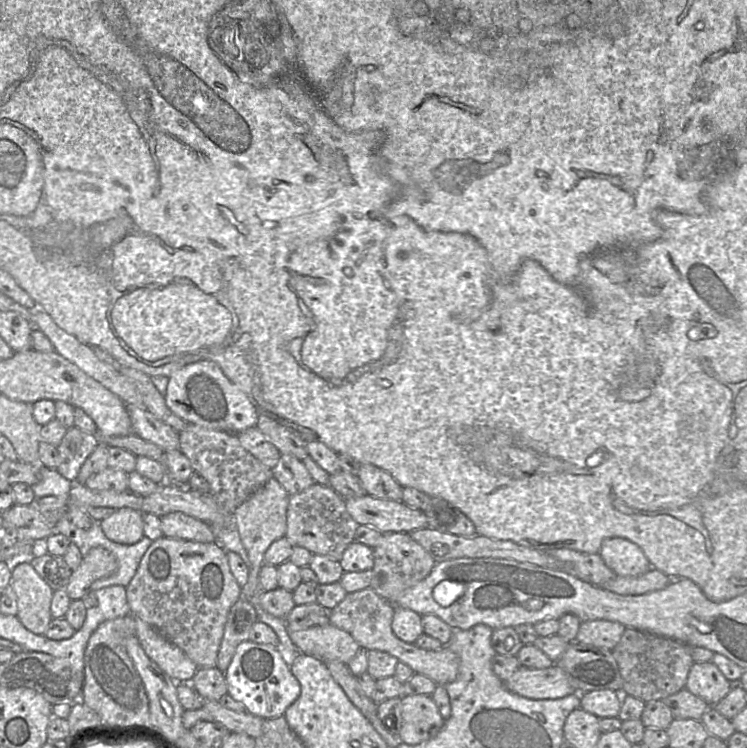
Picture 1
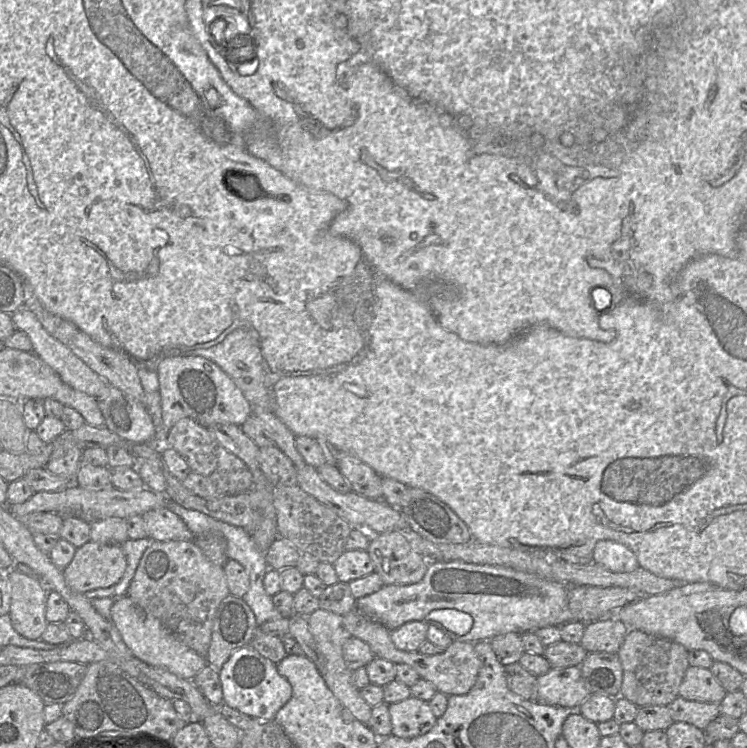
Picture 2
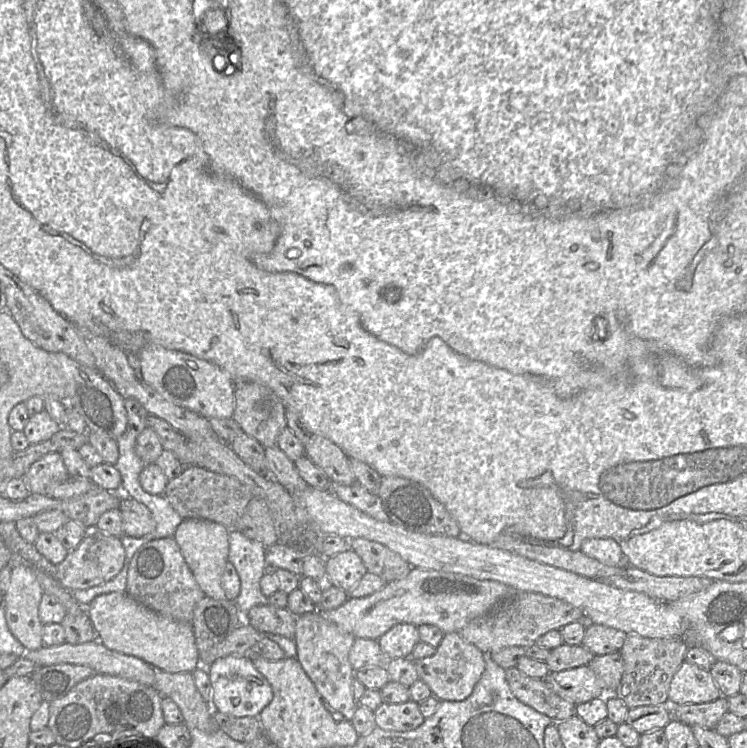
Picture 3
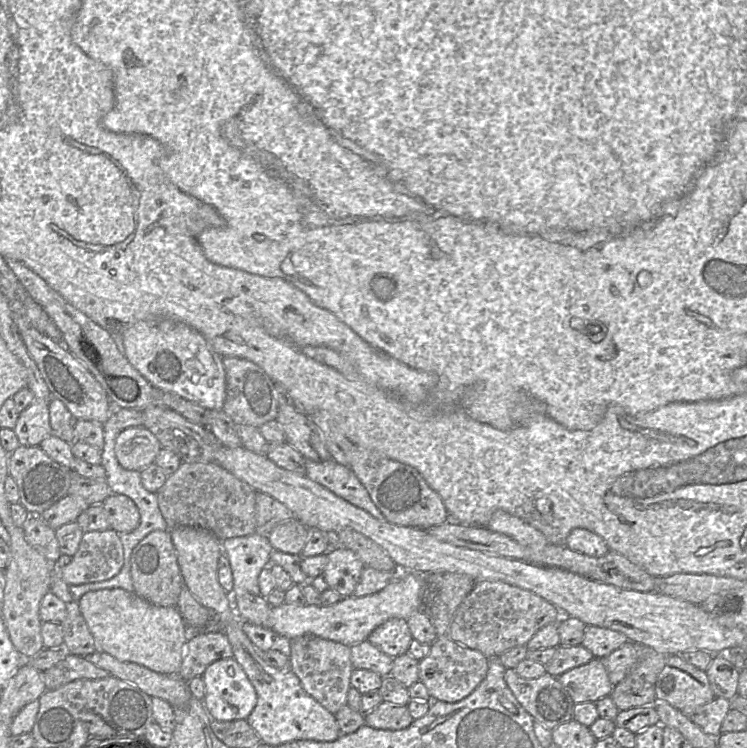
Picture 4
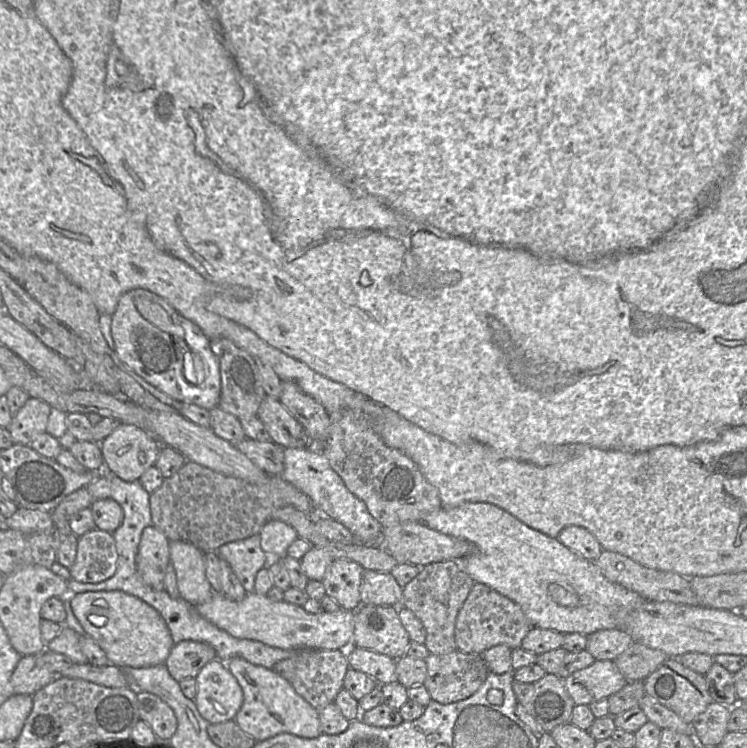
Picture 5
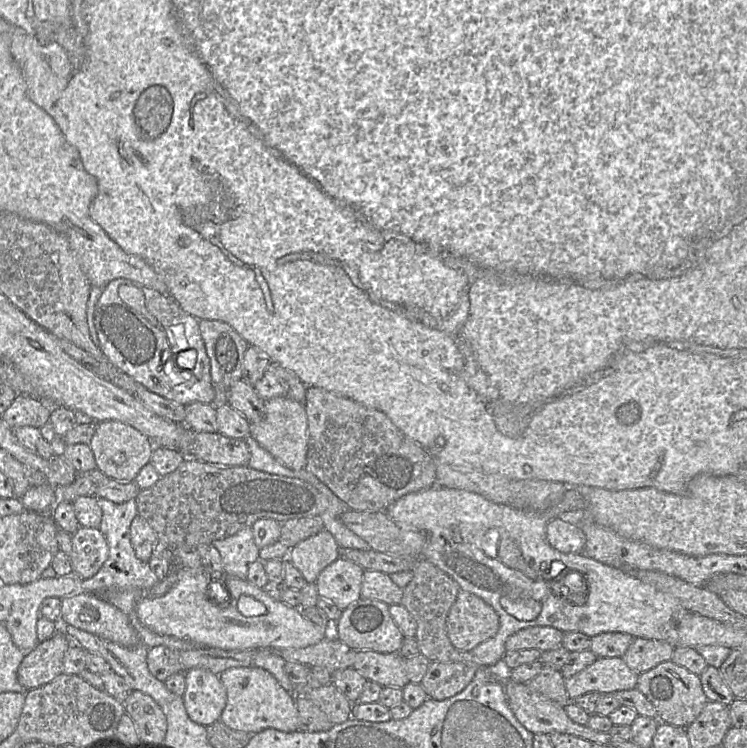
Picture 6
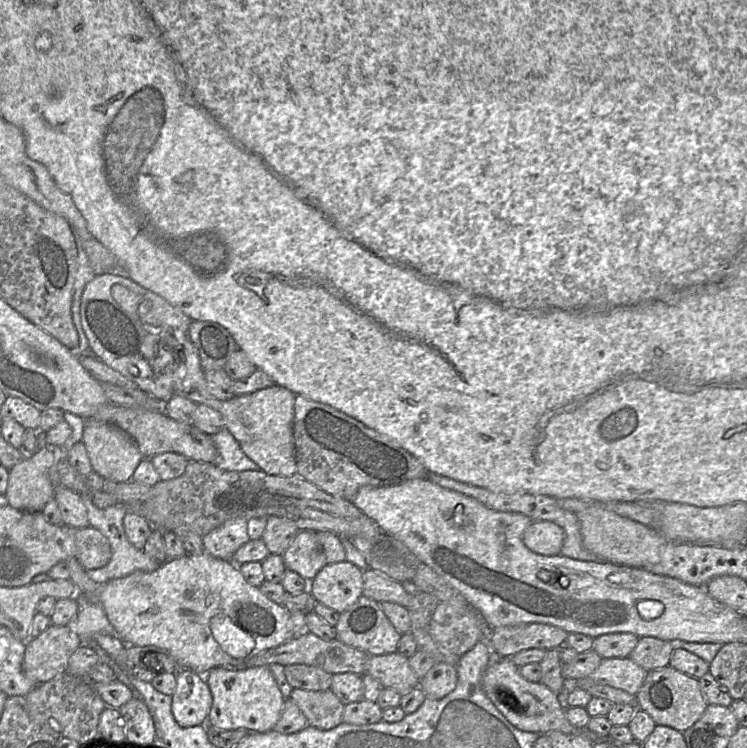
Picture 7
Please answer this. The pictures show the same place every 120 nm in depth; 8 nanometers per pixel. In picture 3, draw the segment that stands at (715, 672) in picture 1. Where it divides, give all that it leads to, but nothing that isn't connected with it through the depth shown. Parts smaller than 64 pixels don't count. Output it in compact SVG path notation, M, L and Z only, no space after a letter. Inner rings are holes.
M685 661L671 681L668 706L709 703L721 696L710 670Z

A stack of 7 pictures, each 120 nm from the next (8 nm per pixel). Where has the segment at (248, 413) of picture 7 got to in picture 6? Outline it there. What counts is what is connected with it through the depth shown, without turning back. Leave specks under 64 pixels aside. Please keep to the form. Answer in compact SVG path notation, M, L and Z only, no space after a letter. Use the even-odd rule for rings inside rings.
M274 397L268 401L264 401L264 415L259 421L250 423L250 437L284 466L294 471L306 469L308 424L305 406L302 403L285 397Z

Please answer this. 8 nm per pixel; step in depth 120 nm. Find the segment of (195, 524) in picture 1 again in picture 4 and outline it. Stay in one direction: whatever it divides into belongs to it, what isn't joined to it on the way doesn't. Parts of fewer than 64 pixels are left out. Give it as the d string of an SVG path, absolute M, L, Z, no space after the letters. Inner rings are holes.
M111 493L102 503L110 528L118 533L134 531L140 523L136 504L127 496Z

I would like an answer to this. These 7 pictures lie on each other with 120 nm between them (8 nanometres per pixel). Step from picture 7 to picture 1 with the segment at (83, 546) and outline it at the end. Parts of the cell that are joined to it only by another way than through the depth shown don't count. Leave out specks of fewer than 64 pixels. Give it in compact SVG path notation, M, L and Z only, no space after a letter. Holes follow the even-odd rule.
M100 547L92 548L73 571L65 592L71 601L82 600L95 581L110 577L117 568L117 559L111 552Z

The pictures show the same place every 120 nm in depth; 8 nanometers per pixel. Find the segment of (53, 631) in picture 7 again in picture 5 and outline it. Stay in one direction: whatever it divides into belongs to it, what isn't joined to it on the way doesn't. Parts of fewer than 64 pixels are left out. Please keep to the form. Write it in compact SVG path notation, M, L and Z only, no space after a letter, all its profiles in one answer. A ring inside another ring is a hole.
M45 652L22 656L14 669L11 685L14 694L33 696L41 688L48 685L56 677L45 662Z

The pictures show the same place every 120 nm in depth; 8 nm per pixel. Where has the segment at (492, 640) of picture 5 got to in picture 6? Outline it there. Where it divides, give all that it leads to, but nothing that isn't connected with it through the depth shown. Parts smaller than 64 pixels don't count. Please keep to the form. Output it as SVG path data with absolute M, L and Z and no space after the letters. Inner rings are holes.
M460 590L446 619L447 634L460 651L471 651L499 629L495 610L478 596Z

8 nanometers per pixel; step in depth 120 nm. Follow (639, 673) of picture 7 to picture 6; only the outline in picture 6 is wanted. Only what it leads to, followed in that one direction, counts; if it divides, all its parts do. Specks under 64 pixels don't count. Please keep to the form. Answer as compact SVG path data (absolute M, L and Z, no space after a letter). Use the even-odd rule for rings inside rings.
M622 657L598 658L590 666L566 678L565 686L571 702L589 692L607 694L637 688L640 675Z

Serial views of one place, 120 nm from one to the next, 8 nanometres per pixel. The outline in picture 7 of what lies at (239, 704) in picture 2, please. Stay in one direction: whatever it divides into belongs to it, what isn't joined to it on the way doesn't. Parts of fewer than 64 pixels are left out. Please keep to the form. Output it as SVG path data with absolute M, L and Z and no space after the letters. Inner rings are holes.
M190 669L177 673L171 710L183 728L205 724L212 707L212 695L205 677Z

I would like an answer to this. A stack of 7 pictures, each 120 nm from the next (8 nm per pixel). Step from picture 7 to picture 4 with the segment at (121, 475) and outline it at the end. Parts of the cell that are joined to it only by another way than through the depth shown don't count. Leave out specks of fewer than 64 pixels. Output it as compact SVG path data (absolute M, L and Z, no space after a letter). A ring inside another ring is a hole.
M143 426L122 430L115 441L115 455L127 470L142 471L155 462L162 446L157 437Z

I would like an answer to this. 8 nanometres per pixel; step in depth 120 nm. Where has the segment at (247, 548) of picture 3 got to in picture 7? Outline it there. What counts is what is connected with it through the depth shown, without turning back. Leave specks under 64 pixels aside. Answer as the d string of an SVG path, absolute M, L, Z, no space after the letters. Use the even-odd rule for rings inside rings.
M231 519L203 537L205 551L212 556L232 561L235 552L250 541L247 521Z

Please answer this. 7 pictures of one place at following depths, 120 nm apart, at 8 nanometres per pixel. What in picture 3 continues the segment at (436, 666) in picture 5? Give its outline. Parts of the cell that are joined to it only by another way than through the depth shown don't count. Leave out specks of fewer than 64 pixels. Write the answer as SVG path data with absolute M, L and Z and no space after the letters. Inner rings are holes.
M446 633L432 656L414 660L419 679L425 682L431 690L432 696L439 701L463 701L473 692L477 682L485 670L483 652L475 645L465 642L458 633Z

